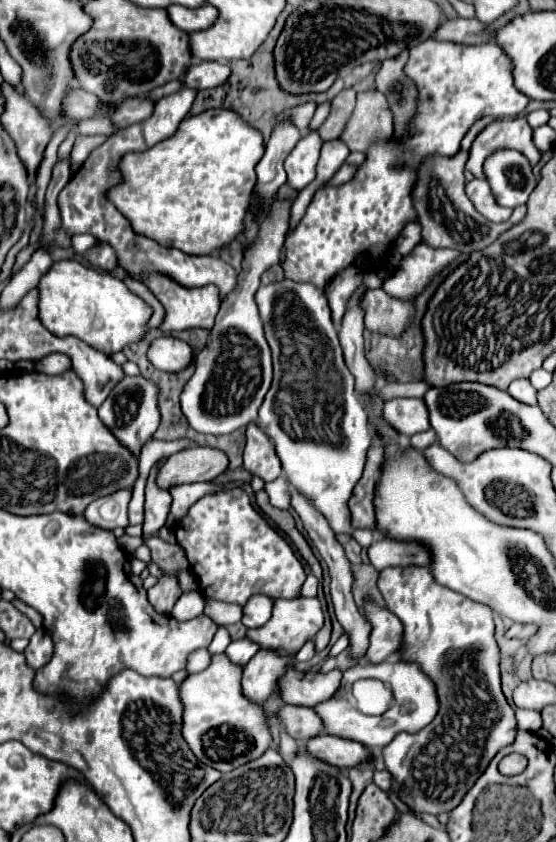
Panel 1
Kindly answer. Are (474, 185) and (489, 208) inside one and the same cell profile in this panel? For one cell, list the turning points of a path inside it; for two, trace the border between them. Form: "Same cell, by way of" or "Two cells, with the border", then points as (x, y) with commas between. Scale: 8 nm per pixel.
Same cell, by way of (481, 188)

